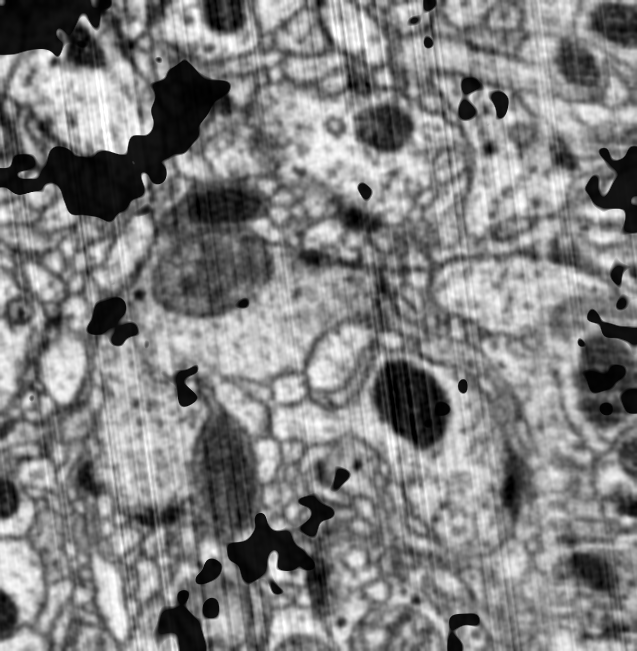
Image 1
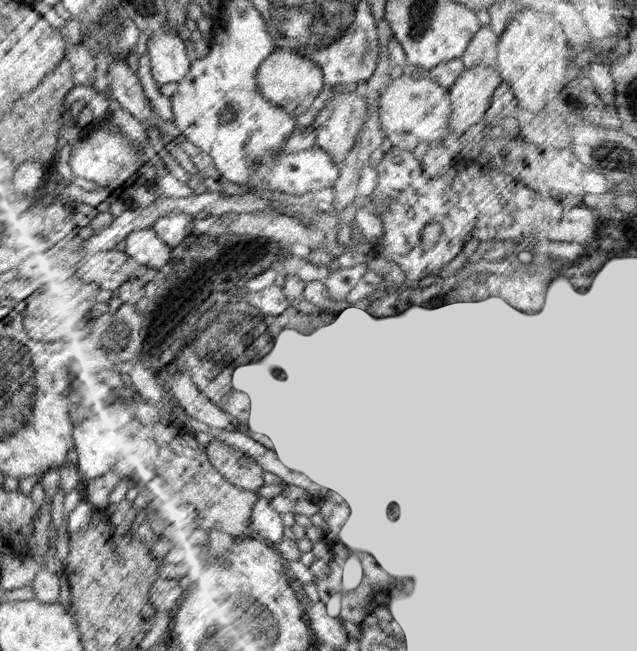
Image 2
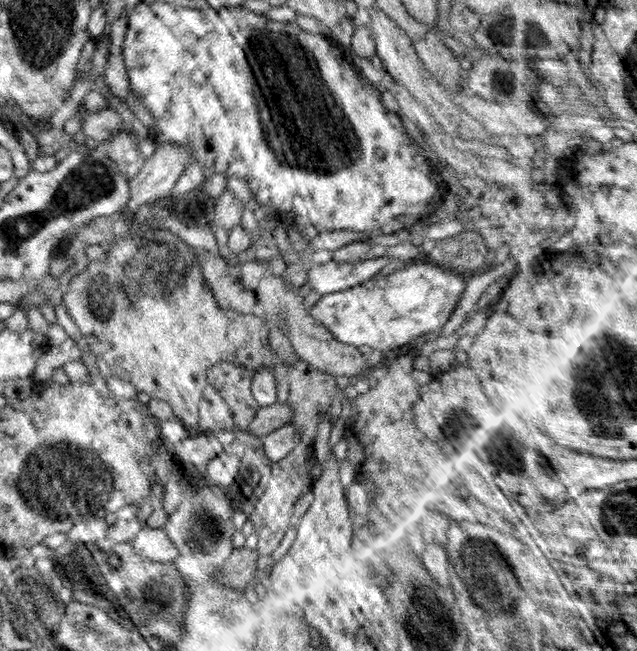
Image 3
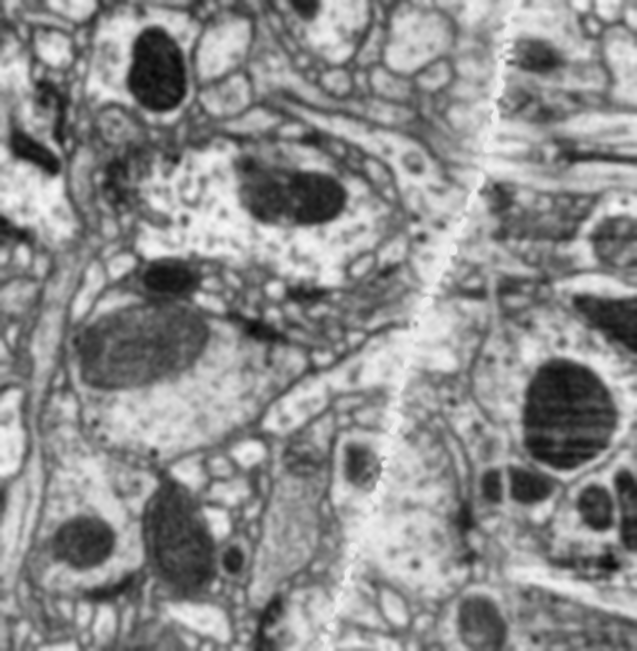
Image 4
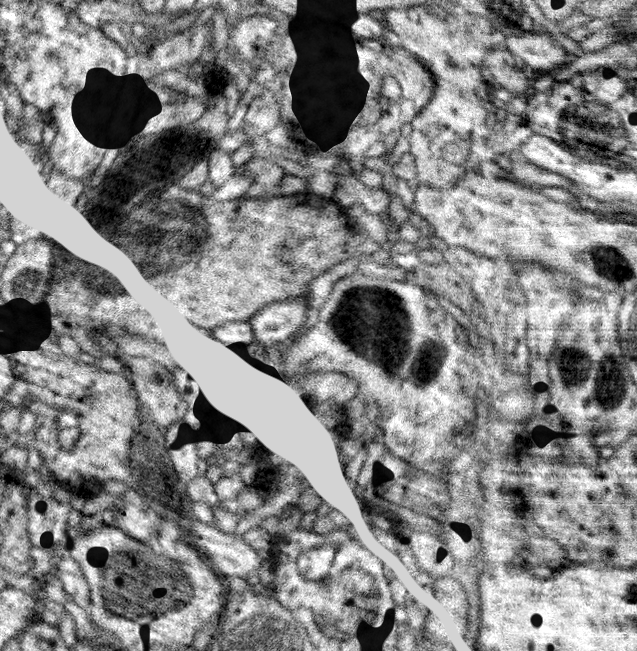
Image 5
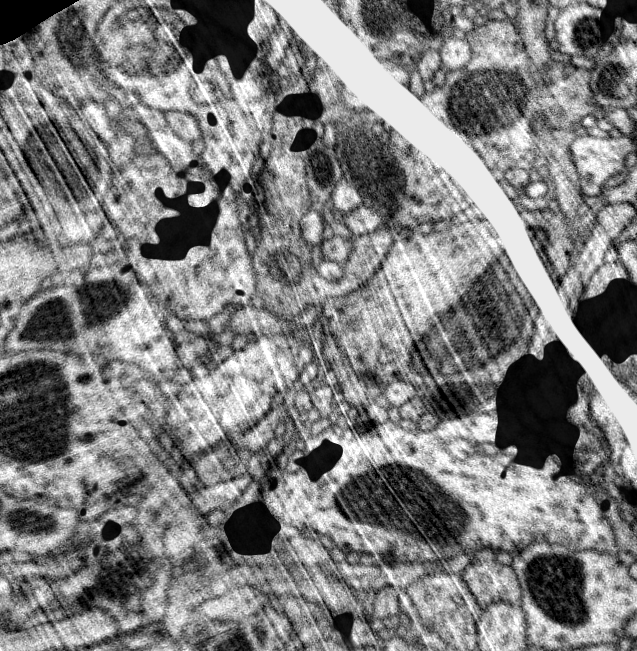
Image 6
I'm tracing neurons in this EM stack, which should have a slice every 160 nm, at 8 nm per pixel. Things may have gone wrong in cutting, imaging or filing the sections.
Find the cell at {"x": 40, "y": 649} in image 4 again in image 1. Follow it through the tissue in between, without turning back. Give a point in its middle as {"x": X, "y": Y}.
{"x": 110, "y": 603}

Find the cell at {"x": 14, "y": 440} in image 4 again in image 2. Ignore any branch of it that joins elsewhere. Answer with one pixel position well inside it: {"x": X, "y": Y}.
{"x": 99, "y": 447}

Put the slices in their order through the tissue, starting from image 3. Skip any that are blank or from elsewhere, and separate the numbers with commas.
3, 6, 4, 1, 5, 2

